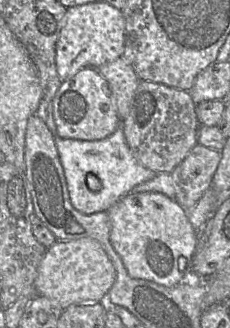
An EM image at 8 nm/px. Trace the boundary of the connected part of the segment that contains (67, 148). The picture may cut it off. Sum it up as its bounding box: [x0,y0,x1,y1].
[36,98,157,215]

